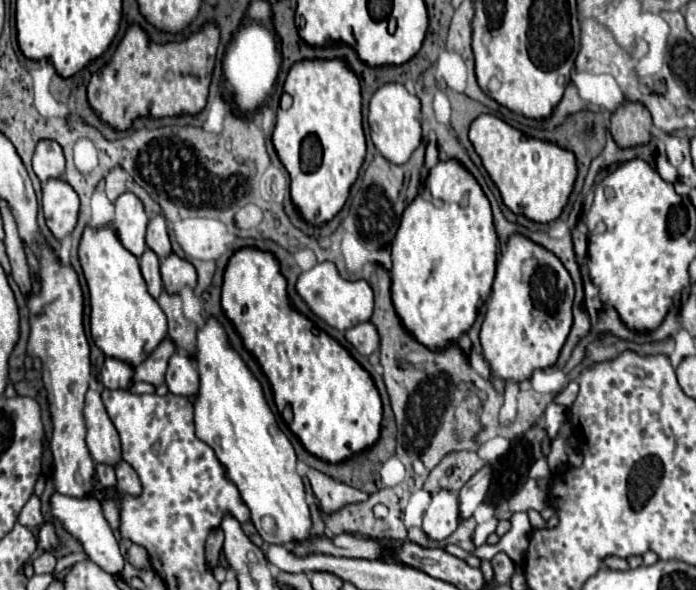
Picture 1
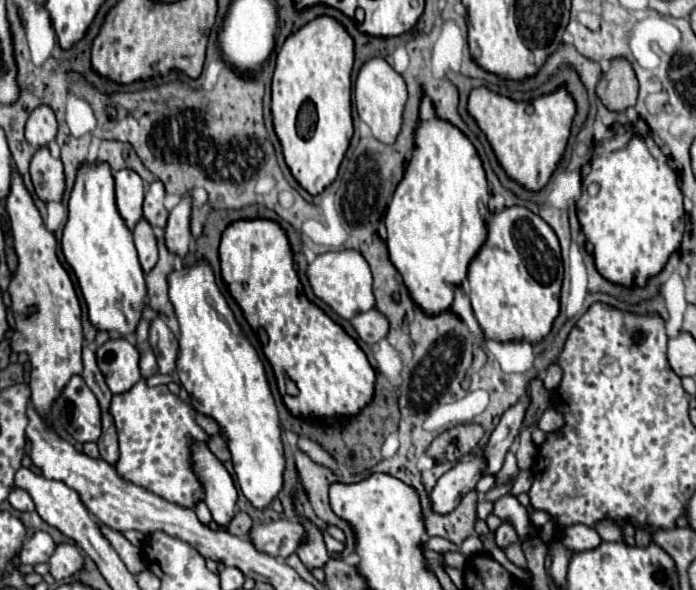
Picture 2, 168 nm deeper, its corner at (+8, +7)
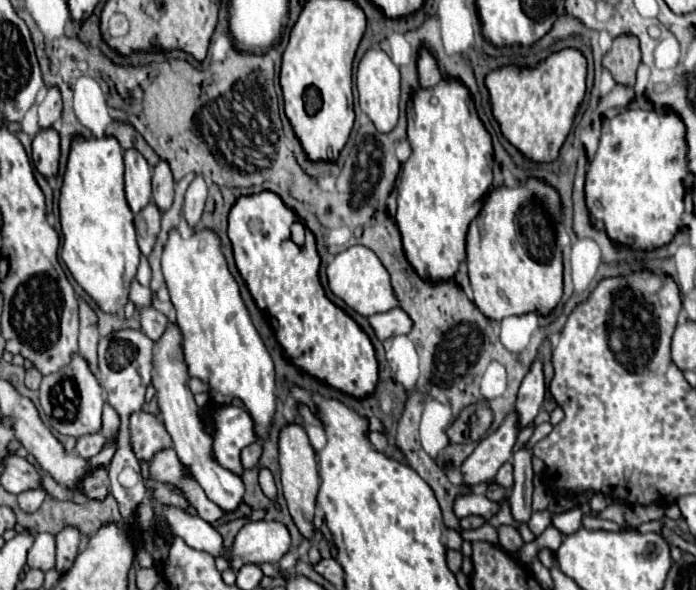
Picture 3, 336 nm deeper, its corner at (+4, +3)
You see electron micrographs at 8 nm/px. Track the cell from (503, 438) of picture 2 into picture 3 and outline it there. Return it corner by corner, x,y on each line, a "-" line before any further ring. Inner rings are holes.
536,359
518,391
518,401
514,407
518,415
518,429
524,429
534,421
534,417
540,411
540,405
544,403
544,393
546,393
546,387
544,387
542,363
540,359

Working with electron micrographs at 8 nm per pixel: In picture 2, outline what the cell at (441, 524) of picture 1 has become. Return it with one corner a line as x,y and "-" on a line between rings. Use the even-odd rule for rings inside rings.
476,451
468,459
456,463
448,473
444,473
436,487
430,491
434,511
446,515
450,513
460,499
476,487
486,471
486,457
482,451

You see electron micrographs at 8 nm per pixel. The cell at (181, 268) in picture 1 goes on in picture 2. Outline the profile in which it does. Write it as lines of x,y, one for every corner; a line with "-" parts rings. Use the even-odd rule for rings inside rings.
184,195
180,203
170,211
168,225
166,225
166,245
172,253
180,257
188,253
192,241
190,219
192,219
192,195

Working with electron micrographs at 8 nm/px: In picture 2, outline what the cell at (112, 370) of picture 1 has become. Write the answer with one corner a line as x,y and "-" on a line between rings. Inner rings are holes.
112,337
96,349
98,367
114,395
126,393
136,385
140,375
140,351
126,337

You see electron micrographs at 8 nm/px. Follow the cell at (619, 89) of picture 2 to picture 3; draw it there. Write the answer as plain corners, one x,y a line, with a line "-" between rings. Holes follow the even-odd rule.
618,37
610,53
604,57
604,69
610,71
616,83
632,87
636,83
636,69
640,65
640,47
636,37

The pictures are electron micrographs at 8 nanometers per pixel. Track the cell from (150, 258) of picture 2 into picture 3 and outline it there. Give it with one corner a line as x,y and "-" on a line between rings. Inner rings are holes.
148,203
134,219
136,225
136,233
138,233
138,245
142,255
150,255
154,245
156,245
156,237
160,233
160,211
154,203

